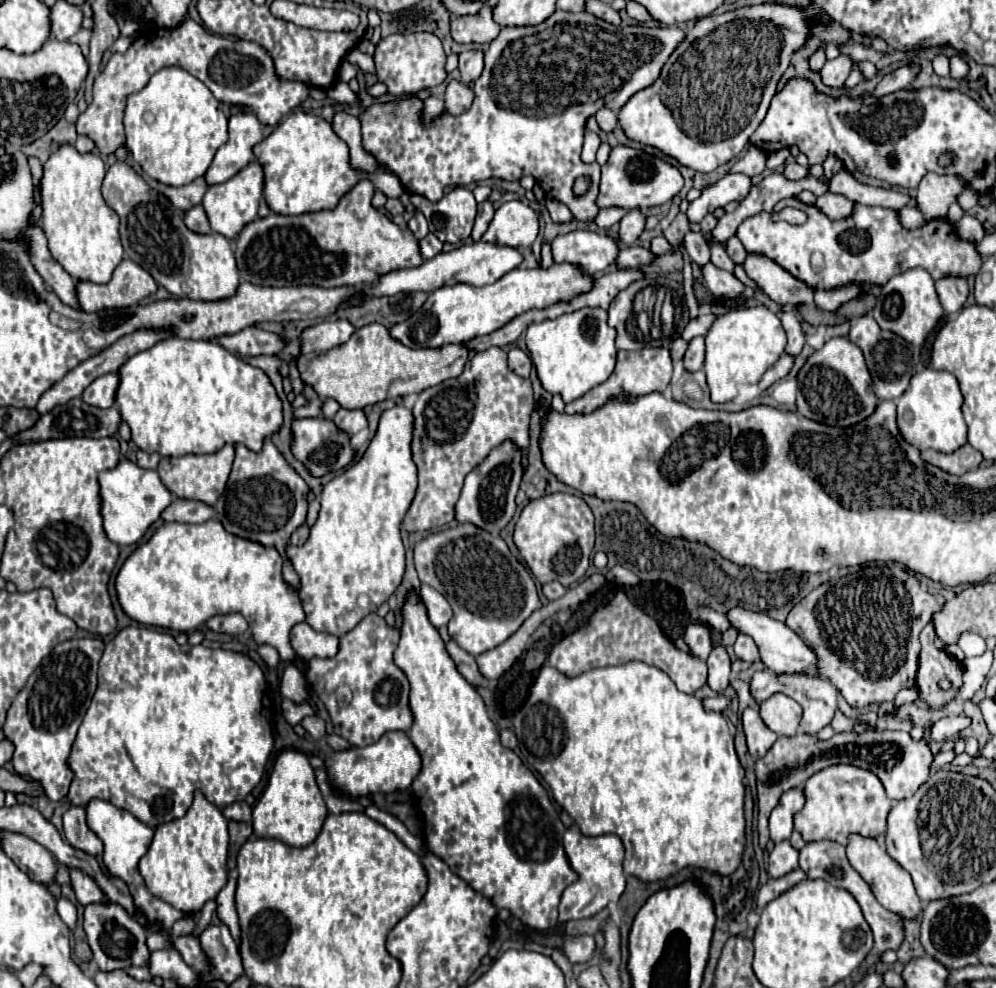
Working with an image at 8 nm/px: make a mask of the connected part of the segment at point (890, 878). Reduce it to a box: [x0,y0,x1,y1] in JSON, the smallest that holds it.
[847,834,921,918]

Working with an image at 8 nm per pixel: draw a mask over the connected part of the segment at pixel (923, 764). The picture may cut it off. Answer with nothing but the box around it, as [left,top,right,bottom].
[757,730,933,848]

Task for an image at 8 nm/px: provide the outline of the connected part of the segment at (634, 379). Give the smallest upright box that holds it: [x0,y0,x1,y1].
[565,348,673,414]

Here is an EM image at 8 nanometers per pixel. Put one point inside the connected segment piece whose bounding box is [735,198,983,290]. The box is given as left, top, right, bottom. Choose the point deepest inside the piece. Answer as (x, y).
(870, 246)

